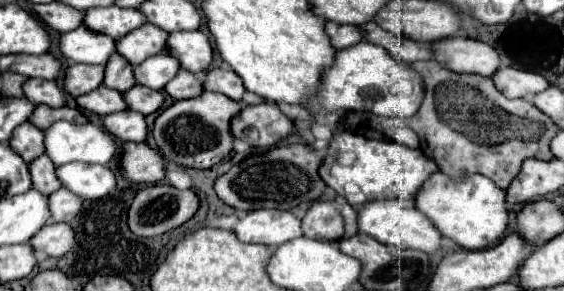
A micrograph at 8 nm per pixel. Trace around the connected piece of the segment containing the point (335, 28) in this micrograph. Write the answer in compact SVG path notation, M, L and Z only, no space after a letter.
M327 22L327 24L325 24L325 30L327 30L327 36L329 36L329 40L331 40L331 46L337 48L337 50L347 48L347 46L357 44L357 42L363 42L363 36L359 36L357 26Z

